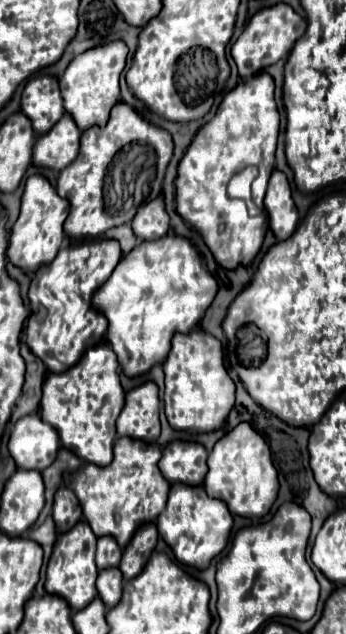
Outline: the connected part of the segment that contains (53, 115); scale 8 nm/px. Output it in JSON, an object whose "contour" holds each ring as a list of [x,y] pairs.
{"contour":[[[35,76],[25,84],[21,110],[33,122],[37,134],[45,134],[63,116],[63,98],[55,76]]]}

